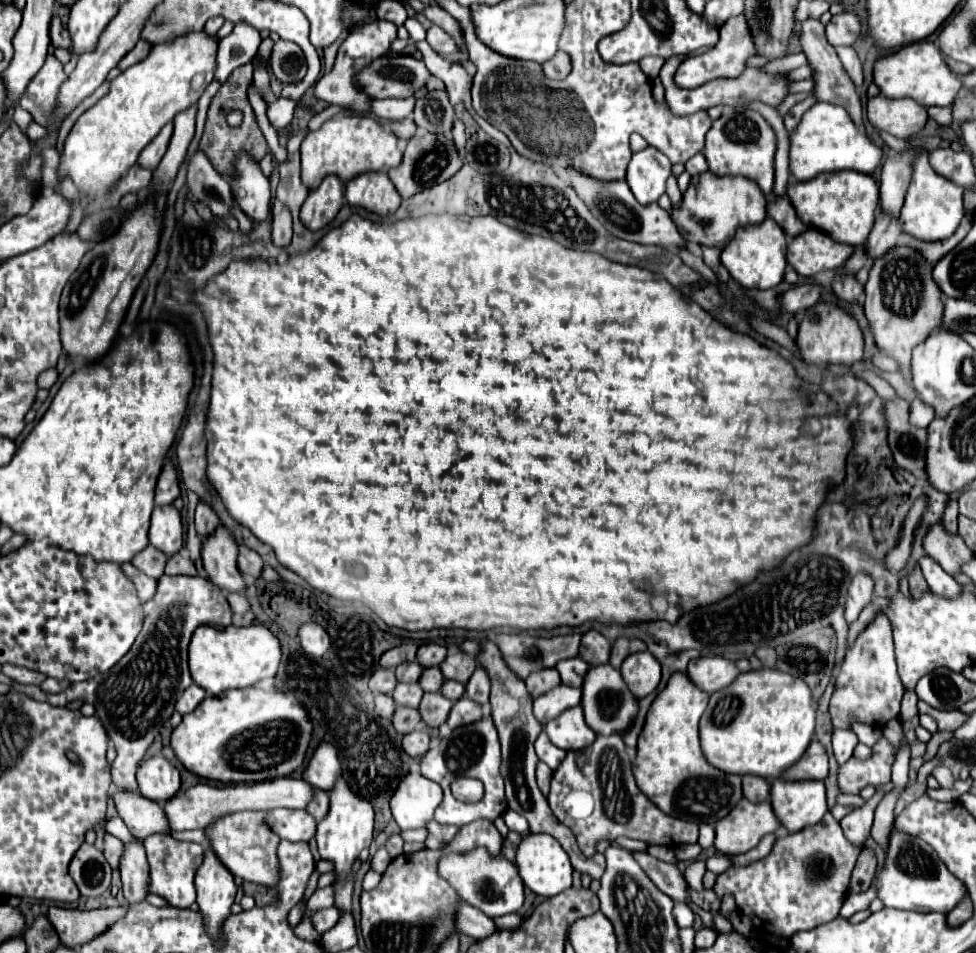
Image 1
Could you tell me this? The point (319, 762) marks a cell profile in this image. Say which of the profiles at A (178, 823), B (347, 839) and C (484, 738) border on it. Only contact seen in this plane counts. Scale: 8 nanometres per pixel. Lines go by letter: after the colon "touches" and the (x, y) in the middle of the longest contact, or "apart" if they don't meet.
A: touches (307, 781)
B: touches (334, 783)
C: apart

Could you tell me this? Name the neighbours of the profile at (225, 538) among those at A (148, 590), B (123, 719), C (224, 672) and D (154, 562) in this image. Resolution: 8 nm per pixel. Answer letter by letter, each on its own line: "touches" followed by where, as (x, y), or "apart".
A: apart
B: touches (217, 586)
C: apart
D: apart

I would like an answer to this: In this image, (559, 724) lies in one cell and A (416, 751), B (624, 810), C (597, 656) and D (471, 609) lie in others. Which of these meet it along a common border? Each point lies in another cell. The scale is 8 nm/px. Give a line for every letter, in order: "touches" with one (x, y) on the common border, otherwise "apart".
A: apart
B: touches (584, 747)
C: apart
D: apart

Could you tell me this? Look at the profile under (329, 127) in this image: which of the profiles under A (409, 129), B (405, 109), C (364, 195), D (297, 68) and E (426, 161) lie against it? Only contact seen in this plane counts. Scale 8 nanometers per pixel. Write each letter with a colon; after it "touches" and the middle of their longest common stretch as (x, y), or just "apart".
A: touches (395, 135)
B: touches (376, 117)
C: touches (364, 173)
D: apart
E: touches (397, 164)

